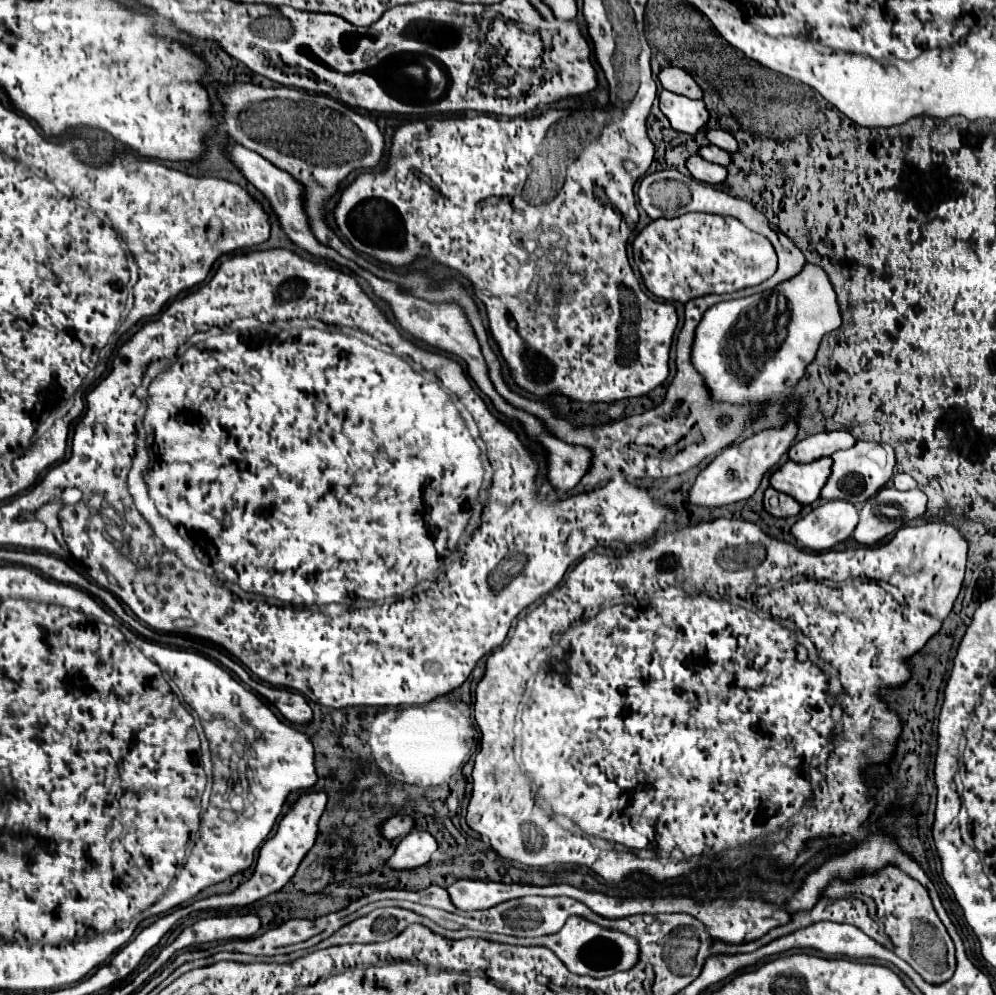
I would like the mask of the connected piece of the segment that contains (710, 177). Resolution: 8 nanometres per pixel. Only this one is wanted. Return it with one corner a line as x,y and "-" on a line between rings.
692,155
686,161
686,169
690,171
690,175
702,183
710,183
710,185
718,185
726,179
726,169
722,165
714,165
708,163
706,159
702,159
700,155

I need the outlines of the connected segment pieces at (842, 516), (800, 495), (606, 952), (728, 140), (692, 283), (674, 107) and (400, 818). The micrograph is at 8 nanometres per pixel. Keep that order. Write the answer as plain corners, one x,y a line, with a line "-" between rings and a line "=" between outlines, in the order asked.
826,501
814,507
808,515
800,517
792,535
802,547
812,551
832,549
836,543
846,541
858,523
858,511
848,501
=
830,457
816,459
812,463
786,461
770,477
770,485
780,493
794,497
800,505
810,505
820,497
822,485
826,485
830,473
=
570,917
566,925
556,935
546,935
538,939
524,939
524,945
542,945
554,951
554,955
566,965
570,973
590,975
590,977
608,977
618,971
628,971
638,961
638,945
628,935
620,931
602,929
596,923
590,923
582,917
=
710,129
710,131
706,131
706,139
708,139
712,145
716,145
716,147
720,147
720,149
728,151
728,153
734,153
734,151
738,149
736,139
734,139
734,137
732,137
728,131
=
686,213
676,219
660,217
652,221
634,239
634,261
652,295
664,301
680,303
710,293
732,293
744,287
752,287
766,281
776,271
774,247
770,247
770,241
764,235
758,235
748,227
742,227
738,219
724,219
720,215
710,213
=
670,91
660,93
660,111
668,117
670,125
682,133
698,133
708,123
708,111
704,101
674,95
=
392,815
378,827
378,831
384,839
394,841
394,839
408,835
412,831
412,827
414,827
414,821
408,815

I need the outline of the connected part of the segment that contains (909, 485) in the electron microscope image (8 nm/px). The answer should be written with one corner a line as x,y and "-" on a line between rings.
898,473
898,475
894,475
894,487
902,489
902,491
916,489
916,481
910,475
906,475
906,473

